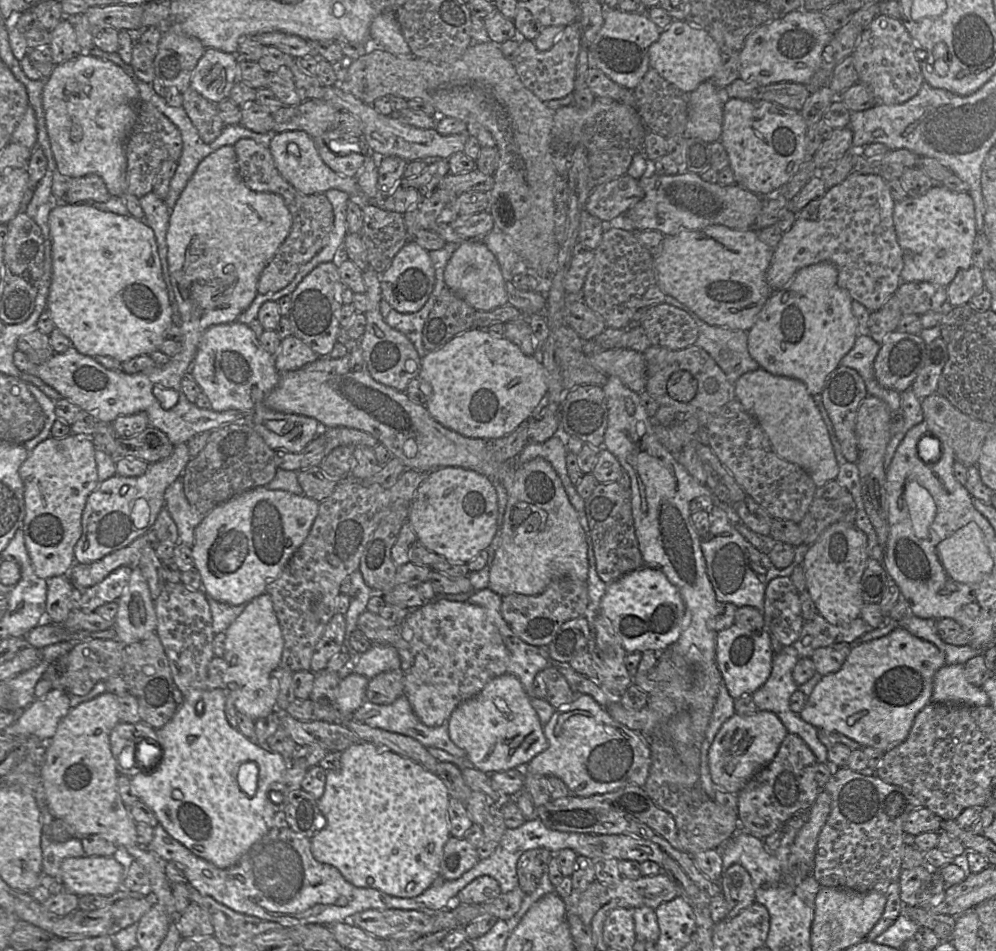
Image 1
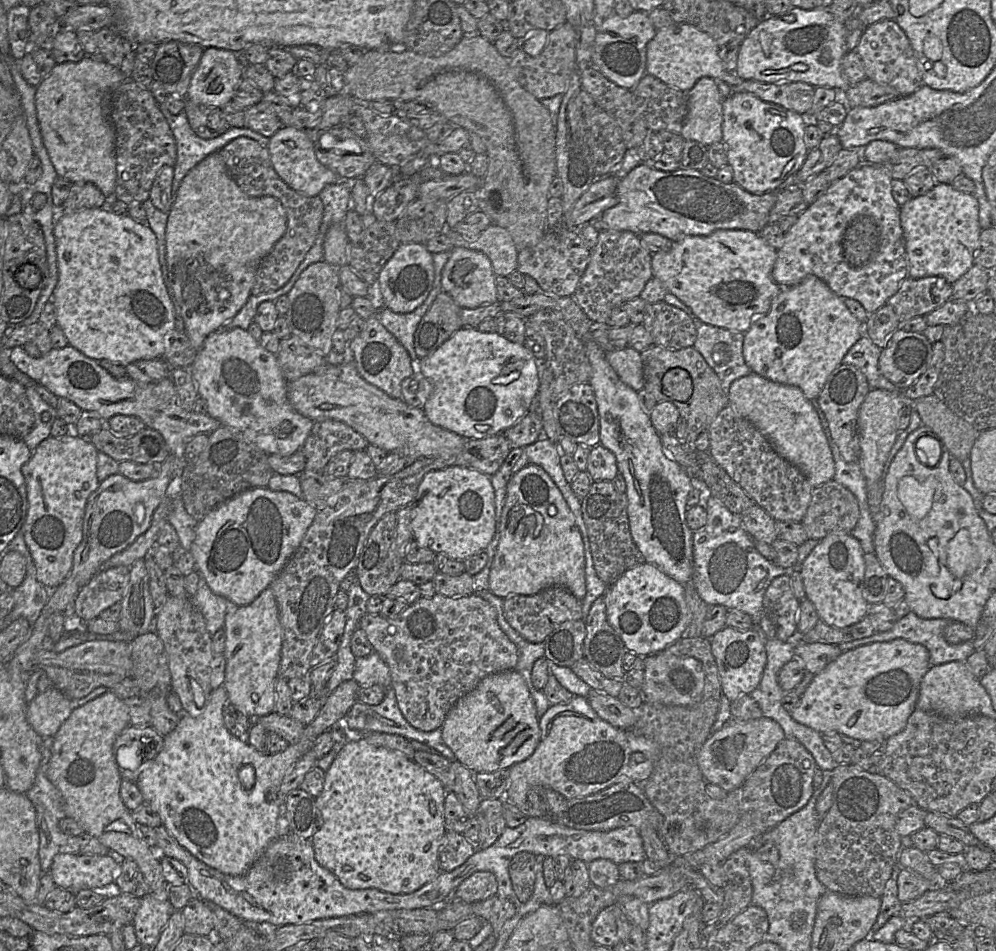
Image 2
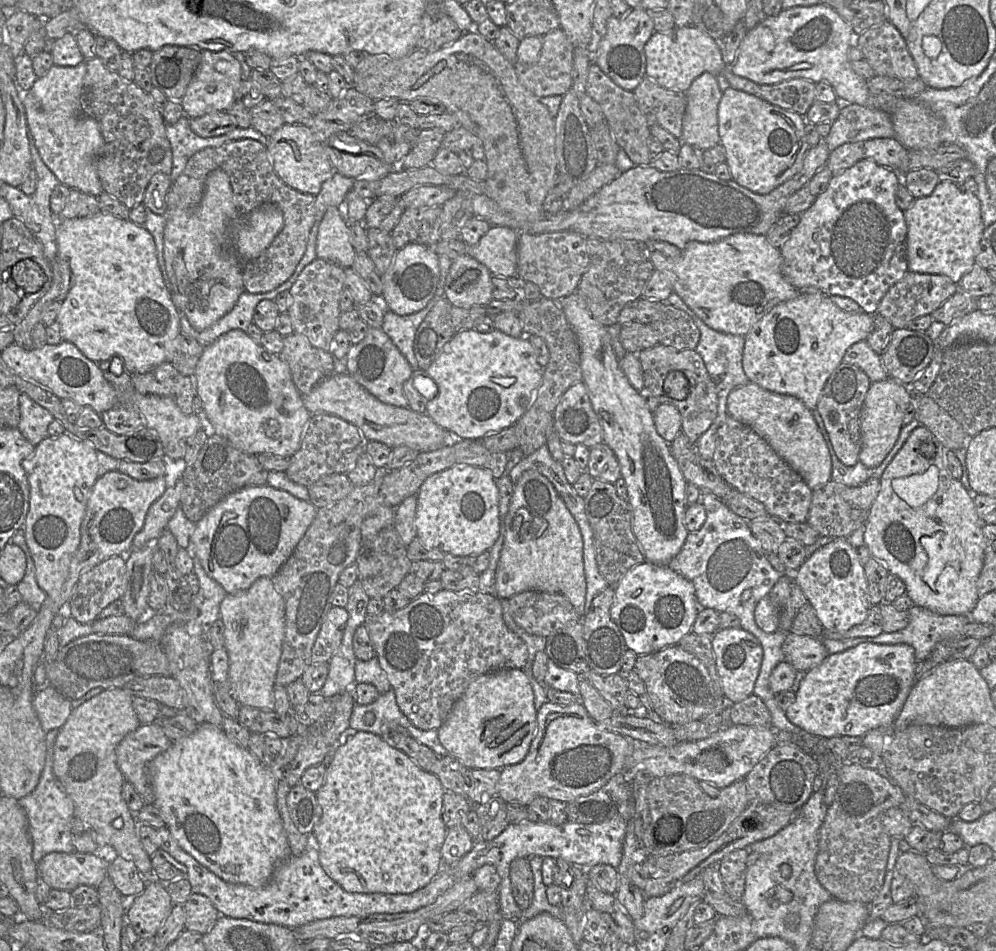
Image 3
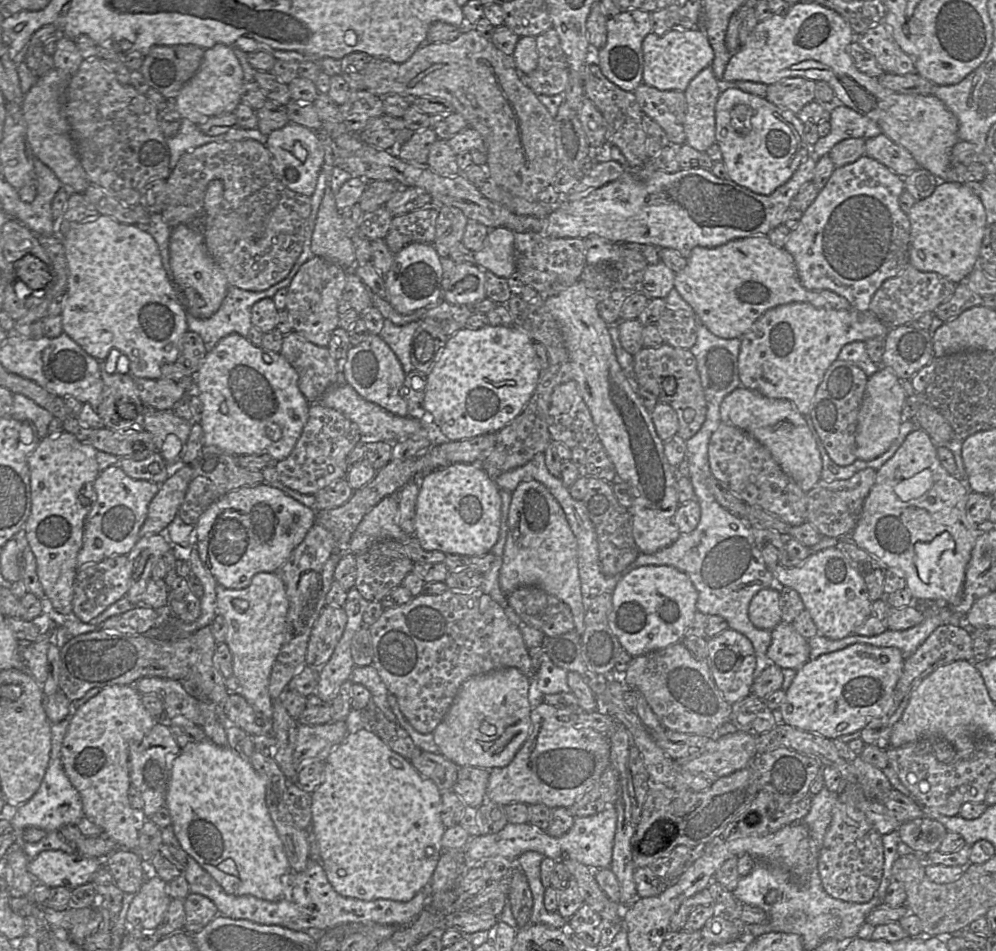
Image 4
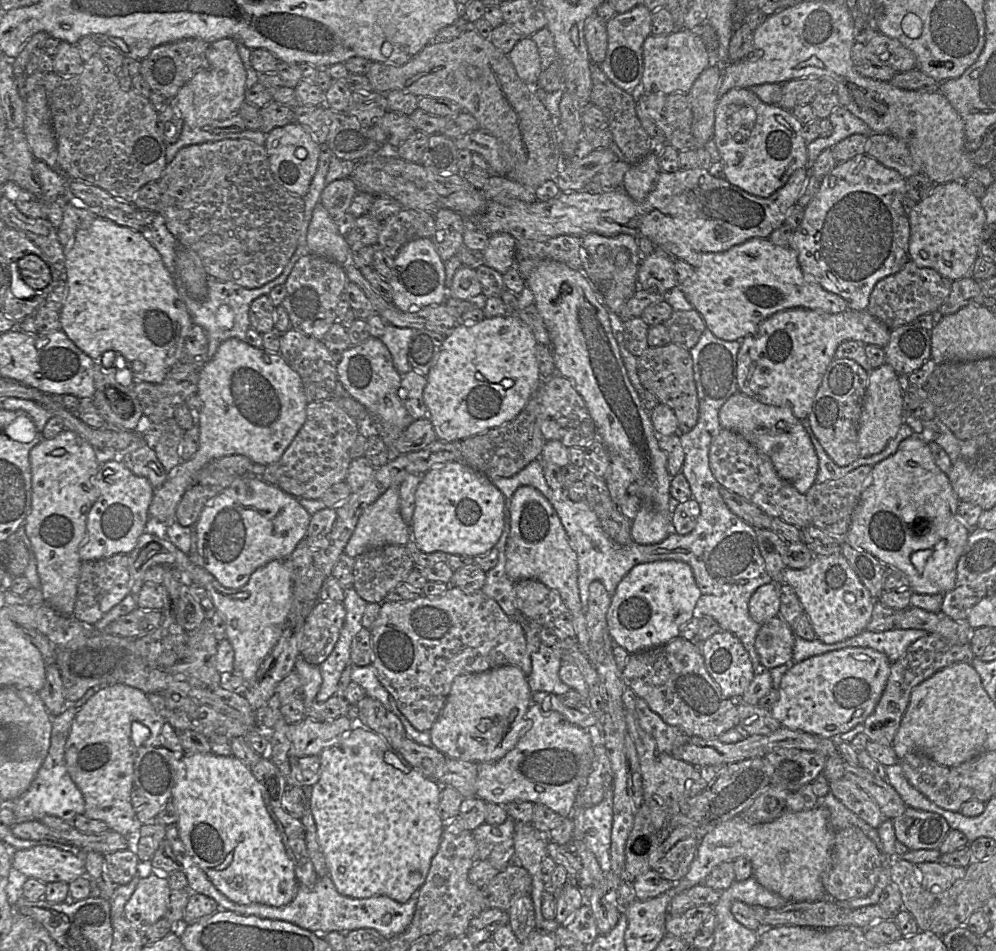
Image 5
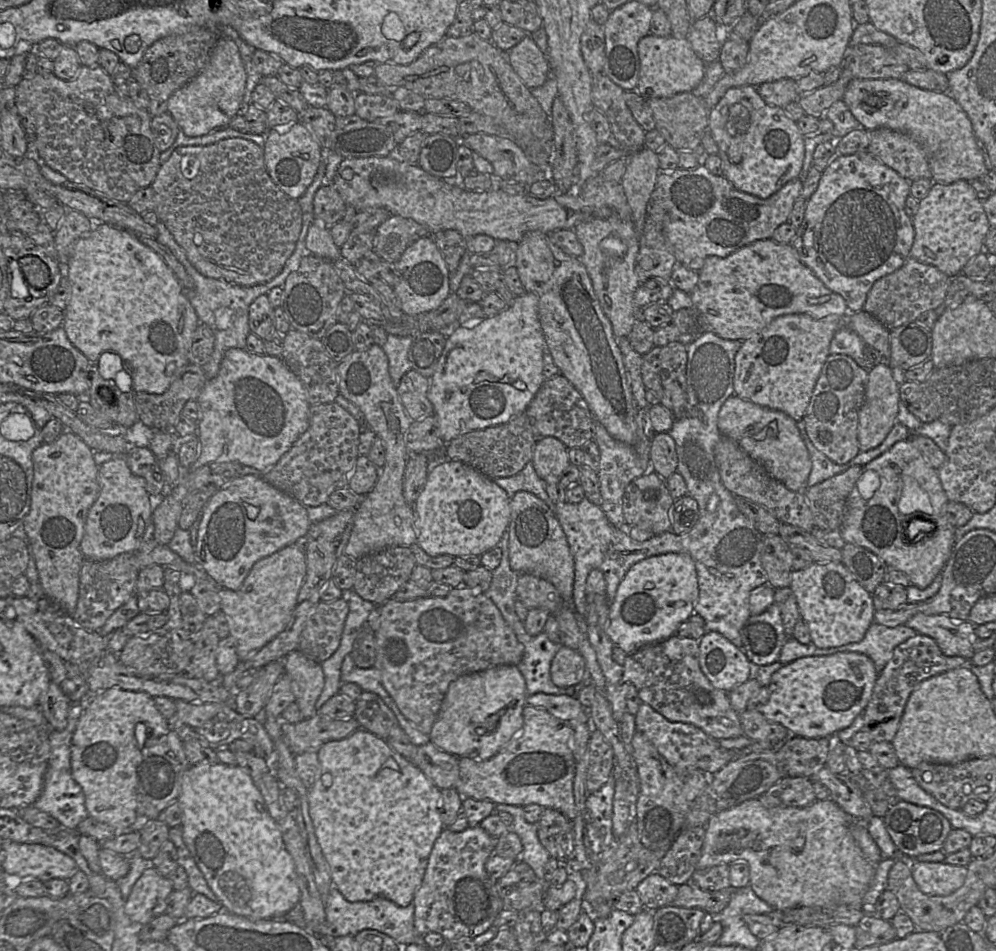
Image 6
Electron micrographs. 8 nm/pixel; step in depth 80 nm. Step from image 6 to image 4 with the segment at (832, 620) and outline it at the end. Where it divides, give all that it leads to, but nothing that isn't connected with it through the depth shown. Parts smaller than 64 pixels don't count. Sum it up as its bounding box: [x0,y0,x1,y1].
[773,546,873,640]

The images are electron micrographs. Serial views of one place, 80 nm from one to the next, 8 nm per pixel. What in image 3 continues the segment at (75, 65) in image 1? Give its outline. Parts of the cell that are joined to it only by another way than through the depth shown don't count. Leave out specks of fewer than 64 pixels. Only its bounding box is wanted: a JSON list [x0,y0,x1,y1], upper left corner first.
[23,62,103,196]

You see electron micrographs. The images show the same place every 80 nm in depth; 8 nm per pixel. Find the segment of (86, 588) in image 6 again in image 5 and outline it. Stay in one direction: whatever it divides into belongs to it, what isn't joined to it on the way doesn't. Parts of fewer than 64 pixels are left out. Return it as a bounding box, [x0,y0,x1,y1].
[73,554,129,626]

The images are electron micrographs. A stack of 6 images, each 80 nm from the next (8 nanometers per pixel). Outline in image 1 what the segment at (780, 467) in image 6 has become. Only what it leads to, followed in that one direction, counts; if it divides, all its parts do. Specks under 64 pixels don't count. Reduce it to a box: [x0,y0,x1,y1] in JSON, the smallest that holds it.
[734,368,839,487]

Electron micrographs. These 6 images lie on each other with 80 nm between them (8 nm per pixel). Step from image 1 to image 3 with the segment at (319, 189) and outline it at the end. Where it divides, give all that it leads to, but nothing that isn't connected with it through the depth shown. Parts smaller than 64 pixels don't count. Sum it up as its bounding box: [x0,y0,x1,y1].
[267,123,336,195]

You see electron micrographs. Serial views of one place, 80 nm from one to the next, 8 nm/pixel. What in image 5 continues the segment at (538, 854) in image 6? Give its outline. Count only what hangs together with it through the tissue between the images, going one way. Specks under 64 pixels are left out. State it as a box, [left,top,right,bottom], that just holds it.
[514,822,560,933]

